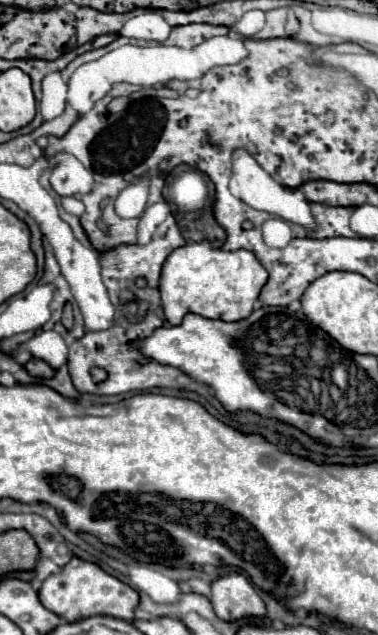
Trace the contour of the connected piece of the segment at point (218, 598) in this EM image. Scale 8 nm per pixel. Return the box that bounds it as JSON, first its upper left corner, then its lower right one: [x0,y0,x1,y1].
[210,573,266,619]

